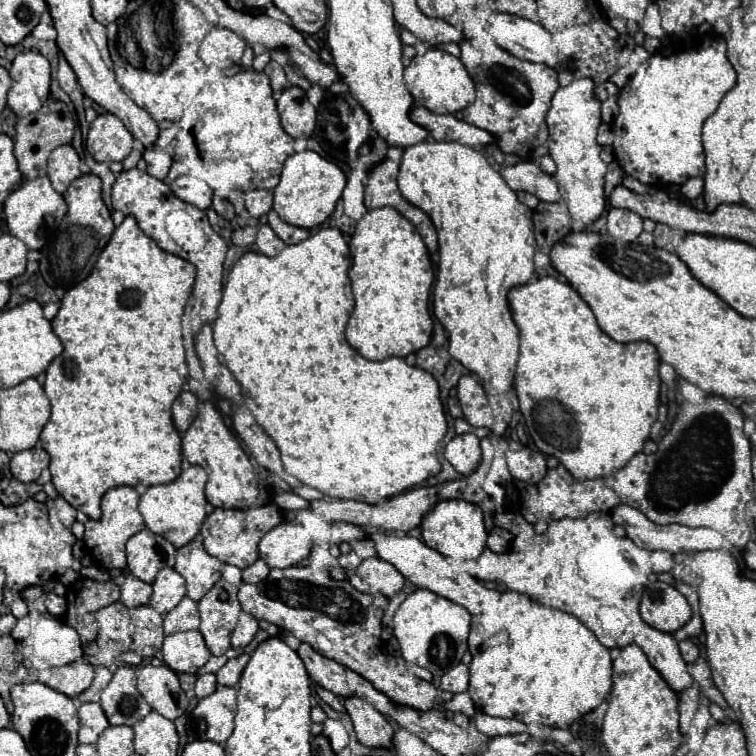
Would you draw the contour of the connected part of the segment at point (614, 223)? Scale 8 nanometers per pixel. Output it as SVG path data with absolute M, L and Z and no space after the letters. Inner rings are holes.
M611 207L607 213L607 231L625 241L635 241L643 233L643 217L629 209Z

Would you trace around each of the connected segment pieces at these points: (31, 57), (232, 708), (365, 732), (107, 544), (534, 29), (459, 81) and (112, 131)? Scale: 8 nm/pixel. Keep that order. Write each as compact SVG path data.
M23 51L15 57L11 67L13 87L9 91L9 107L23 117L37 113L51 93L51 65L47 57L37 51Z
M217 687L215 693L201 697L187 721L189 739L209 739L225 743L233 733L233 717L237 711L237 691L233 687Z
M347 697L343 701L347 715L353 721L357 739L367 747L391 747L393 727L385 719L381 711L377 711L371 703L359 697Z
M113 487L103 495L103 517L101 521L89 519L85 523L85 543L91 547L99 563L107 569L119 567L123 569L127 565L127 553L125 553L125 543L131 535L139 533L145 529L145 519L139 513L139 493L135 487Z
M491 13L489 31L501 47L509 49L519 59L541 63L557 71L565 71L567 67L573 69L569 61L555 57L551 33L545 31L545 27L541 27L539 23L505 13Z
M431 47L425 55L417 55L413 59L413 63L405 69L405 81L413 103L423 105L433 113L457 113L475 101L473 81L469 79L463 63L437 47Z
M113 113L99 115L89 131L87 149L97 161L123 161L133 149L135 137Z

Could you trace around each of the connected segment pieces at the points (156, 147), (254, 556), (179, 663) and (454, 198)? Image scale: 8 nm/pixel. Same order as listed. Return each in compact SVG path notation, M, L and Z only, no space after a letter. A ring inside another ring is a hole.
M159 131L157 139L143 149L143 161L147 163L147 173L155 179L165 179L169 167L173 165L173 159L167 151L169 143L173 141L173 135L169 131Z
M251 507L249 511L215 509L215 513L211 517L207 517L207 521L201 529L203 545L205 545L207 553L219 557L223 563L245 569L259 559L259 553L253 553L253 551L257 551L259 539L279 523L281 523L281 517L279 517L279 511L275 507Z
M181 631L163 641L163 661L179 673L197 673L211 657L199 631Z
M427 137L415 145L407 145L403 149L397 185L401 195L423 209L439 231L441 261L433 289L433 313L449 333L451 357L483 377L487 393L507 393L519 353L519 329L511 317L509 291L533 279L533 253L537 245L531 229L531 209L517 201L515 191L481 149L451 139L435 141Z

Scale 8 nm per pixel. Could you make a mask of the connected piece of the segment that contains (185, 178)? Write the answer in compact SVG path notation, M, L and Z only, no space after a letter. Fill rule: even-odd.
M181 175L171 183L171 191L185 203L191 203L199 209L207 209L211 205L211 187L191 175Z

